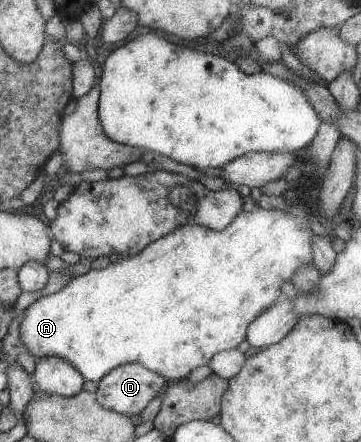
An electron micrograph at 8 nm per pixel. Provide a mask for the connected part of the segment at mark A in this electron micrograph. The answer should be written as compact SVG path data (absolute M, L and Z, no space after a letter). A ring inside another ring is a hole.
M298 195L298 198L294 202L285 200L285 203L286 210L263 210L255 206L250 212L240 212L226 228L222 228L218 232L216 230L208 230L206 226L200 226L200 224L180 226L172 234L168 234L168 236L164 236L164 238L157 242L146 246L136 256L119 257L116 262L108 264L104 268L89 268L86 274L72 277L68 284L60 291L39 298L23 312L24 320L22 320L22 326L20 326L22 344L26 346L26 350L30 352L30 356L34 356L36 360L52 358L52 356L68 360L70 364L74 364L78 368L78 372L84 376L86 381L96 381L99 383L118 366L132 362L138 362L153 372L164 374L170 383L185 380L192 370L196 370L200 366L207 366L208 360L214 354L224 350L236 349L236 346L245 339L247 328L255 321L256 316L262 314L268 306L272 306L279 297L283 296L280 292L280 286L289 282L290 278L294 276L294 272L300 266L313 262L310 244L312 244L314 234L310 232L308 214L302 210L304 200L302 200L302 196Z

